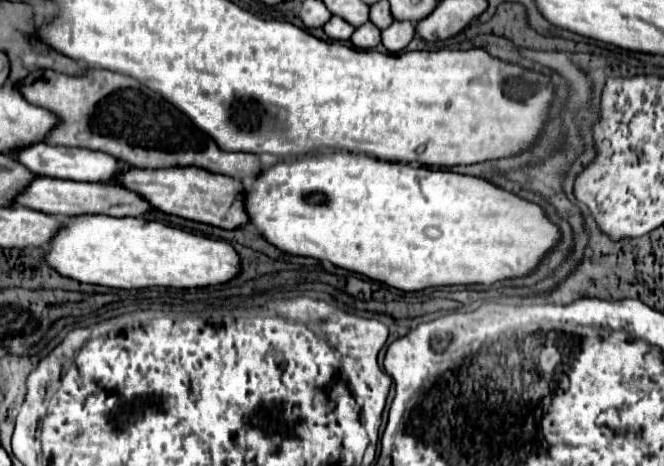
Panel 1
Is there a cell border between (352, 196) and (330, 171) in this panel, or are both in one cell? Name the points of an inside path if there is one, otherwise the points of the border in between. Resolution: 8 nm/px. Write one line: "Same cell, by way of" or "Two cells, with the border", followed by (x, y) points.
Same cell, by way of (345, 180)

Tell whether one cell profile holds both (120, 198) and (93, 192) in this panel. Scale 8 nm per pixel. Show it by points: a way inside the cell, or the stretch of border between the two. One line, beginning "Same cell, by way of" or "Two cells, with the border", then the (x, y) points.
Same cell, by way of (107, 192)

